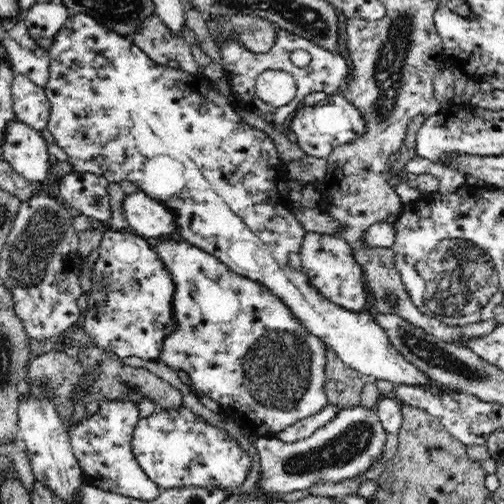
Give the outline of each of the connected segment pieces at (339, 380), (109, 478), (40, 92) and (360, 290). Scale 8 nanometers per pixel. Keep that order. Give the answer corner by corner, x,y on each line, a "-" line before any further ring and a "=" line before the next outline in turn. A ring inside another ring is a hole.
327,346
326,361
324,390
328,403
341,409
358,405
367,379
342,362
340,357
=
104,400
100,402
96,414
76,426
70,426
69,442
75,458
78,458
78,463
84,470
84,484
130,499
150,502
162,489
140,468
133,454
133,430
141,419
138,412
138,405
132,401
=
15,74
11,93
16,119
38,132
44,130
51,113
51,104
45,89
34,84
27,76
=
306,232
300,257
302,270
322,296
348,311
364,310
370,301
369,294
366,291
363,271
355,260
352,246
346,240
328,234

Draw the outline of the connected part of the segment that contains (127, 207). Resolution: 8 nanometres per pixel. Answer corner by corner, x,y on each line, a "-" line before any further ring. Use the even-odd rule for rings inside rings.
140,190
126,195
122,208
129,226
146,240
171,240
171,235
179,229
175,223
176,214

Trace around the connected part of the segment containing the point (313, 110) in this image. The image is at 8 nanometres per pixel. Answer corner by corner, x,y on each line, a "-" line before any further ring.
327,95
314,106
302,106
296,111
290,122
290,130
297,136
295,140
307,156
327,158
337,147
354,142
366,134
366,119
363,113
342,95

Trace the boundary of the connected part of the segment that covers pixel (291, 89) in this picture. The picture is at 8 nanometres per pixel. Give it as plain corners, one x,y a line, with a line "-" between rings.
265,70
256,79
254,92
264,103
273,107
283,107
296,100
297,82
285,70

